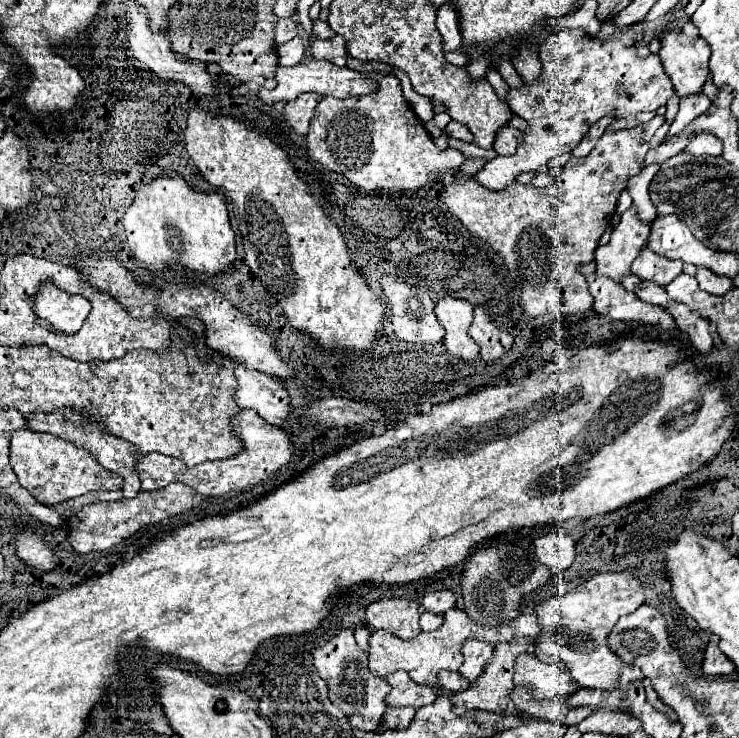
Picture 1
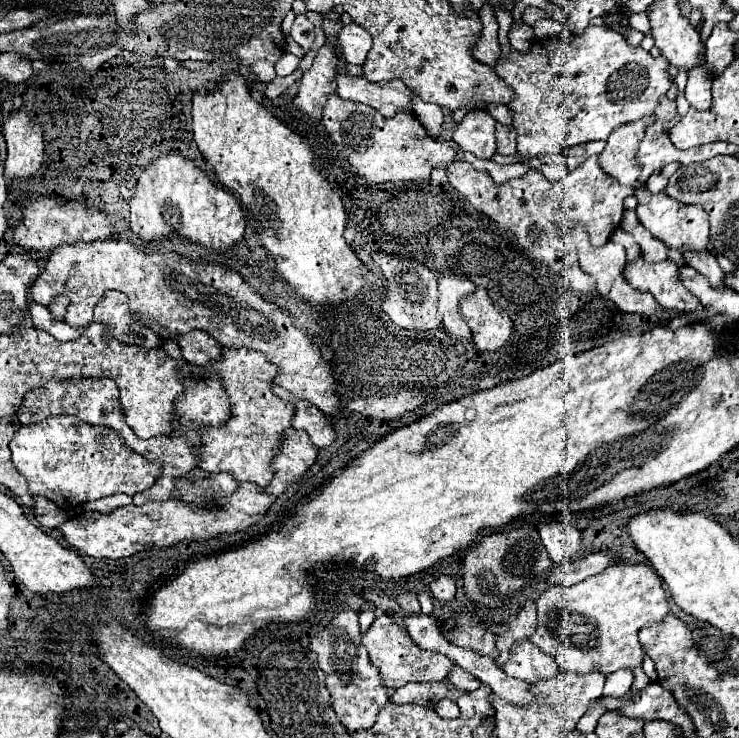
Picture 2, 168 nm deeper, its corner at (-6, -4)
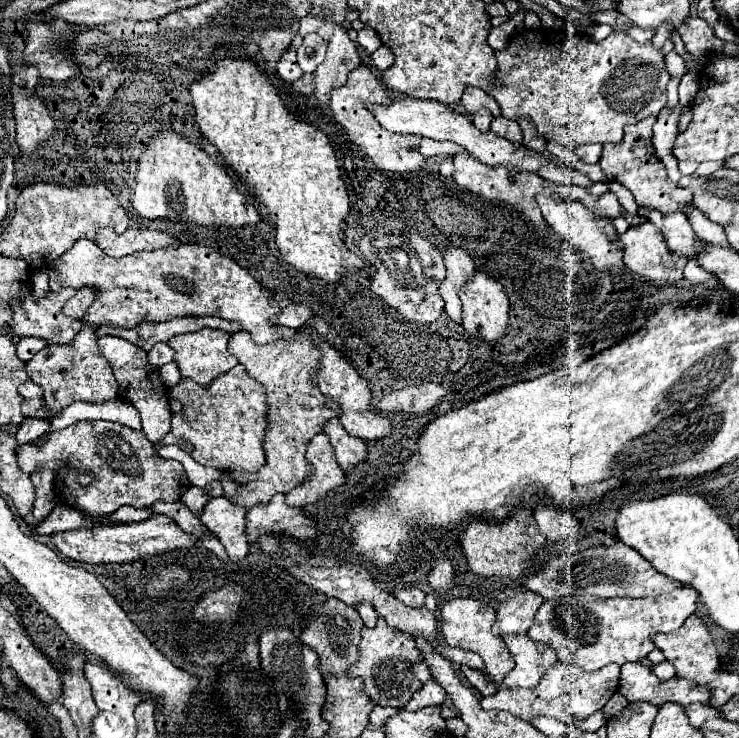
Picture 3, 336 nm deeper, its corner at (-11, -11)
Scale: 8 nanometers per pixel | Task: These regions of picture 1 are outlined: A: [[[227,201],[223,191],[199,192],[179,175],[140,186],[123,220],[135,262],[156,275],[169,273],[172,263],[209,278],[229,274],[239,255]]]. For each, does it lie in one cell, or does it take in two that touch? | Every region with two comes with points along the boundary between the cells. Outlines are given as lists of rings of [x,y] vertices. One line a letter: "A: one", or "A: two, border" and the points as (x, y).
A: one

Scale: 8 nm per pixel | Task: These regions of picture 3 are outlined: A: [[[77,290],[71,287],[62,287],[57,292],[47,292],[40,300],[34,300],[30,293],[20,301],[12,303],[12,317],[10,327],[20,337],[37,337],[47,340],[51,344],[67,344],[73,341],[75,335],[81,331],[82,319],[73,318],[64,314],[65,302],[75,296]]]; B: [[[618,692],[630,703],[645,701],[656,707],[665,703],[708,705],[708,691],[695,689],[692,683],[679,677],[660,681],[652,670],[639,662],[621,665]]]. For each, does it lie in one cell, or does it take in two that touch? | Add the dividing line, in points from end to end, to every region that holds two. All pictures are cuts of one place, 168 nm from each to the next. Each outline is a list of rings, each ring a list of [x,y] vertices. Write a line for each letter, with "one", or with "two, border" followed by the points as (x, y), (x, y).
A: one
B: one

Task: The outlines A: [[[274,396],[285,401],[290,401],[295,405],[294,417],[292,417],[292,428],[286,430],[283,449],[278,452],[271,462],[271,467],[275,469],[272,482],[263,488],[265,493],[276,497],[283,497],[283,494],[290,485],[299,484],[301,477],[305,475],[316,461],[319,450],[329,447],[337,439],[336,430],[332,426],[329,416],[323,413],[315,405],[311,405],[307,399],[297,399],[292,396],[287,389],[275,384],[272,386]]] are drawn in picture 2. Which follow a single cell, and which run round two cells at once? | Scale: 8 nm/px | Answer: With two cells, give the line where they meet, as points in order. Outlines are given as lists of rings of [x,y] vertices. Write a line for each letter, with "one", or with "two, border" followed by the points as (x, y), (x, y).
A: two, border (292, 428), (303, 429), (309, 439), (319, 449)

